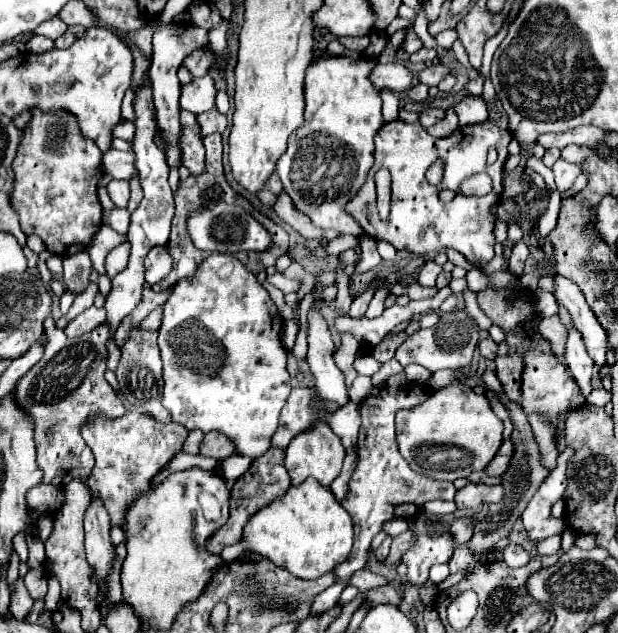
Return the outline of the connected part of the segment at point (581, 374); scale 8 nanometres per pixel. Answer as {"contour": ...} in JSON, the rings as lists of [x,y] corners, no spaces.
{"contour":[[[569,328],[567,342],[565,342],[565,364],[573,374],[573,378],[577,380],[583,396],[589,396],[593,390],[591,376],[593,376],[595,362],[589,358],[581,332],[577,332],[577,328]]]}

